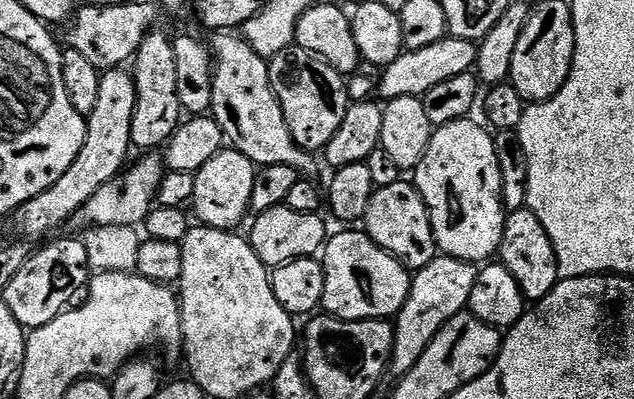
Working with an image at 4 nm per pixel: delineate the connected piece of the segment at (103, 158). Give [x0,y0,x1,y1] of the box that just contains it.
[17,67,136,241]

